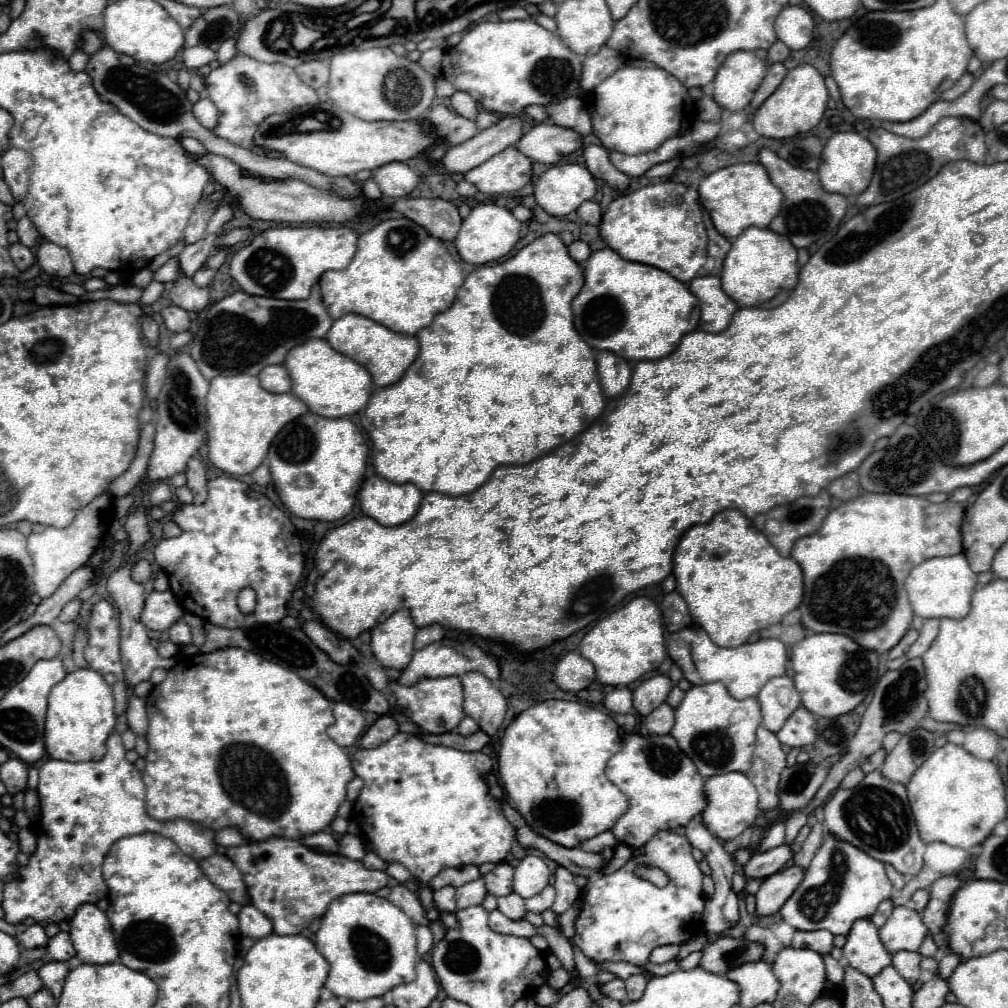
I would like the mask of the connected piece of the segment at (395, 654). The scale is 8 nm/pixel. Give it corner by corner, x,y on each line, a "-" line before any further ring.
407,608
377,624
371,630
371,650
377,662
387,670
403,670
411,662
415,634
417,626

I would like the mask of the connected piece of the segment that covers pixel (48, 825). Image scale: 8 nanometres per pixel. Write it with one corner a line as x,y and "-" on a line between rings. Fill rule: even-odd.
111,732
105,742
105,756
101,760
89,762
65,762
49,758
39,768
39,806
41,806
41,832
37,836
37,848
29,856
27,866
19,866
15,874
5,878
3,886
3,902
1,908
5,912
5,920
11,924
19,924
25,918
33,918
37,924
47,926
51,922
71,920
77,906
87,902
97,902
107,896
107,884
101,876
101,864
107,856
109,848
123,836
143,834
143,832
159,832
171,838
183,854
191,856
193,860
205,860
215,854
215,832
199,822
189,820
169,820
161,822
147,814
145,810
145,784
141,780
141,772
127,762
125,746
121,742
119,732

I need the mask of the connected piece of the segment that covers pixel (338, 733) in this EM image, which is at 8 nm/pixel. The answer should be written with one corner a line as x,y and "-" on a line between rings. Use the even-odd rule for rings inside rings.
335,702
333,716
335,716
335,724
329,726
327,730
331,740
337,742
339,746
353,746
365,728
363,712
349,706
347,702

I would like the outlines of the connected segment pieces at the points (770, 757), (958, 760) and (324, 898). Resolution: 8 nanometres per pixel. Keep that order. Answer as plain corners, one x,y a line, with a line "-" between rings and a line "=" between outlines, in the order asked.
759,726
753,764
745,774
759,792
761,810
773,810
779,806
777,784
779,784
779,774
783,768
785,768
785,752
781,750
777,736
769,732
767,728
=
947,742
917,768
907,784
909,805
921,840
945,842
969,850
981,844
1007,818
1005,786
997,764
971,756
965,748
=
289,838
233,846
227,850
227,856
243,874
251,904
273,922
275,934
299,934
315,918
321,918
335,898
351,892
377,892
389,882
383,870
369,870
341,854
313,852
303,842

